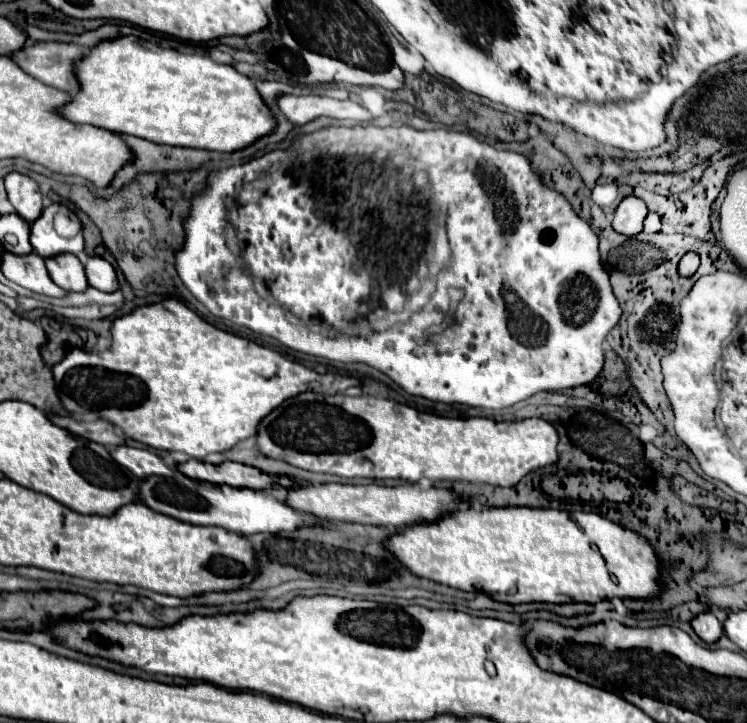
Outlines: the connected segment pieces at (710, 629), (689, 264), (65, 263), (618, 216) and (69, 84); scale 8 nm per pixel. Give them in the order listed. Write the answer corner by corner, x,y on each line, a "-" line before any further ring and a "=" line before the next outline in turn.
702,612
702,614
694,616
690,624
692,624
694,632
708,644
716,642
722,636
722,624
718,622
718,618
712,612
=
694,252
684,254
684,258
680,260
680,266
678,266
680,276
692,276
698,270
698,266
700,266
700,256
698,254
694,254
=
58,254
46,258
46,268
54,284
64,288
66,292
82,292
88,288
84,266
74,254
=
626,196
618,204
618,208
614,212
612,226
620,234
634,236
634,234
642,232
642,222
644,222
646,214
648,214
648,208
646,208
642,198
638,198
638,196
=
26,42
22,52
10,56
24,72
40,82
58,88
62,92
74,92
78,88
72,74
74,60
82,56
82,50
64,42

